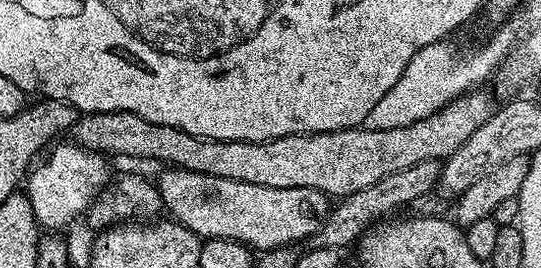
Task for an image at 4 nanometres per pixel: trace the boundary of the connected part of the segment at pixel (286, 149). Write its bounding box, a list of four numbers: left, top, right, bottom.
[71,90,495,198]

